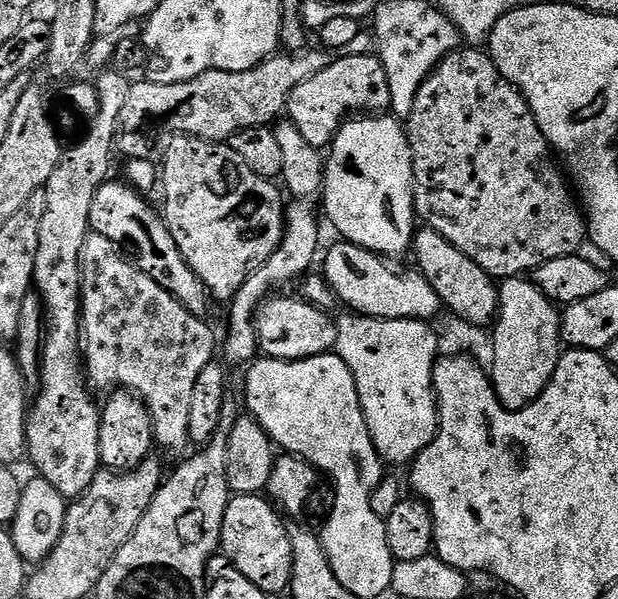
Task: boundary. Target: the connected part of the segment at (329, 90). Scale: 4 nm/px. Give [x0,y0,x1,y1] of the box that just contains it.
[285,84,390,152]

